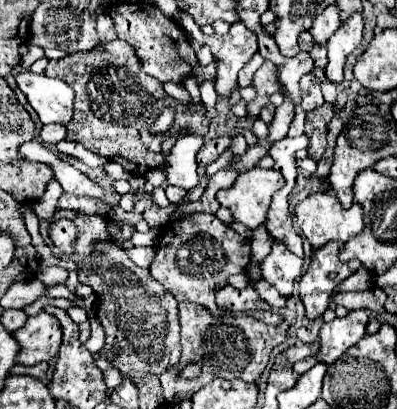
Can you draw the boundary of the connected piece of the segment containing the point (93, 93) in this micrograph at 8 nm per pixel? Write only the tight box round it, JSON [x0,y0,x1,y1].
[44,39,164,175]

